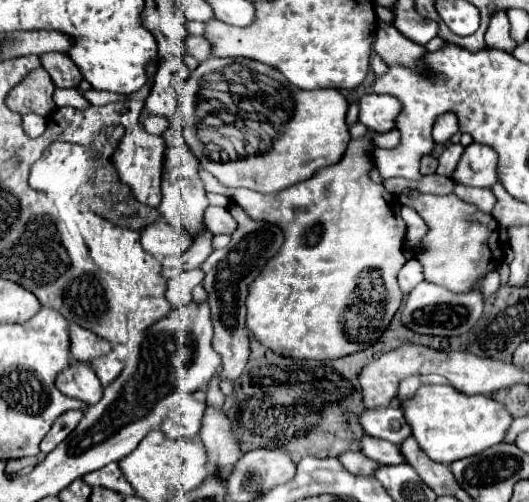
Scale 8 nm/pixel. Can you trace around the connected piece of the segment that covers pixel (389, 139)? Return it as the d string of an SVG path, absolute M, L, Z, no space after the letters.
M393 129L393 131L389 131L389 133L373 133L371 139L373 139L373 143L375 143L377 147L393 149L393 147L399 145L399 131Z

